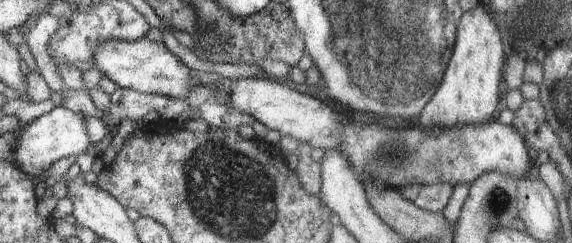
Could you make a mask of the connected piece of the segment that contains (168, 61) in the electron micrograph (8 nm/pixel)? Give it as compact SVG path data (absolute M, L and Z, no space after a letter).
M145 38L134 42L111 40L101 44L96 51L95 67L112 80L118 90L129 88L142 94L161 94L187 100L193 88L202 86L193 77L193 71L182 63L181 58L173 55L164 43Z

